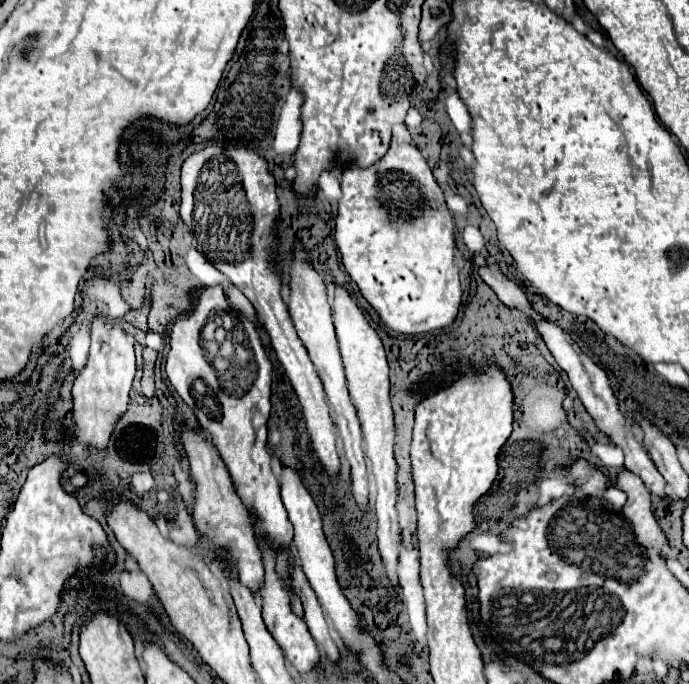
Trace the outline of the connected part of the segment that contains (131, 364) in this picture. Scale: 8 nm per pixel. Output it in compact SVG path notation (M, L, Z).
M96 315L92 321L92 345L90 357L80 375L74 381L74 437L76 443L88 443L90 447L104 449L116 419L128 407L128 393L136 373L134 343L128 339L126 331L118 325L108 323L104 317Z

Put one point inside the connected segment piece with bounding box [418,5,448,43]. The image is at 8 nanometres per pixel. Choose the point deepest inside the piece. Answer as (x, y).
(429, 27)

